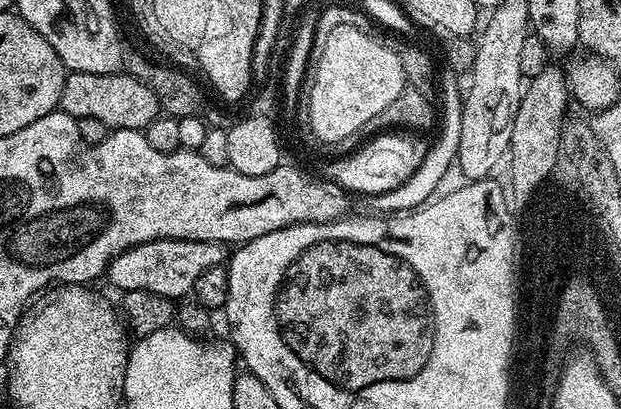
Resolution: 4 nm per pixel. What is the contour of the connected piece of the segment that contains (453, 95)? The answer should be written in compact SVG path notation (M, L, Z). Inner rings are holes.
M444 70L444 75L441 75L441 95L443 91L443 107L441 103L441 126L438 128L439 136L428 146L425 153L425 159L421 162L420 168L417 169L407 181L401 185L397 185L395 189L383 194L376 194L373 201L375 201L374 210L379 213L410 213L426 204L440 190L439 182L447 175L447 170L453 167L459 154L459 142L461 141L461 113L463 112L463 95L461 94L461 87L459 91L460 76L454 71Z

